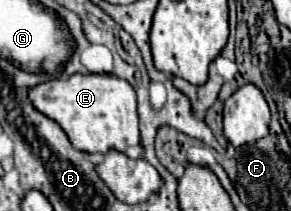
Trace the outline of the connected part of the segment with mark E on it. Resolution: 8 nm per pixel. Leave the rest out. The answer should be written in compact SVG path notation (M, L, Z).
M72 75L52 79L30 91L32 105L54 119L78 151L86 153L126 153L128 147L140 145L140 127L136 111L136 91L116 75Z

